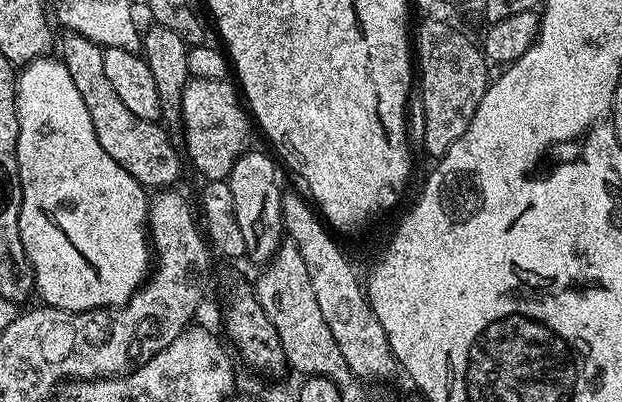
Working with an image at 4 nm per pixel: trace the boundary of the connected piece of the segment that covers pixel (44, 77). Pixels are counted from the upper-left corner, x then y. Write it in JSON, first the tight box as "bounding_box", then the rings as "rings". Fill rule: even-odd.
{"bounding_box":[16,58,152,312],"rings":[[[43,58],[32,60],[17,73],[18,78],[18,141],[16,142],[16,162],[18,163],[18,181],[22,187],[20,202],[20,238],[24,242],[26,261],[34,271],[34,286],[37,295],[42,295],[41,303],[51,308],[68,310],[69,312],[96,312],[110,310],[115,306],[127,304],[134,293],[146,283],[152,271],[152,245],[148,235],[150,223],[150,201],[147,189],[142,187],[124,166],[116,162],[116,158],[108,158],[104,146],[100,146],[100,138],[96,138],[96,130],[92,126],[92,114],[88,114],[88,106],[84,106],[84,98],[80,98],[80,90],[72,83],[72,74],[62,65],[61,59]]]}

